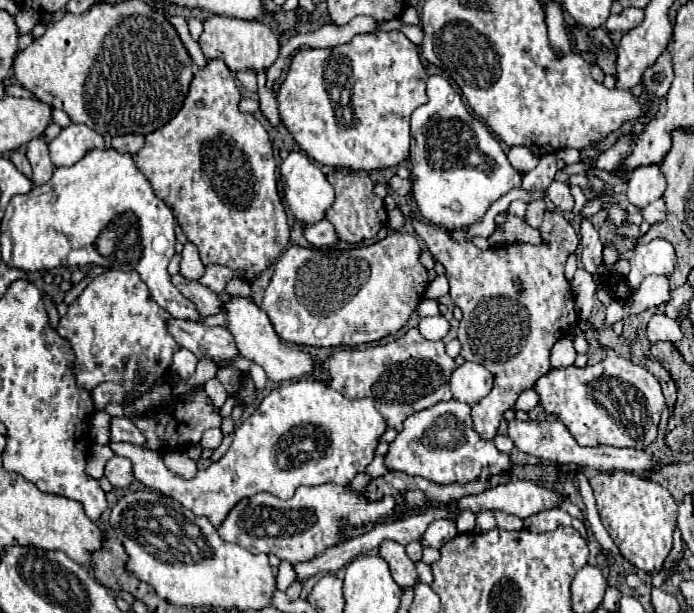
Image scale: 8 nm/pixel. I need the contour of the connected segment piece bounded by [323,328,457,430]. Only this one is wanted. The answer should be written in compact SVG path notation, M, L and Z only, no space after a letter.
M417 328L407 330L401 338L383 346L339 350L325 360L323 366L331 374L331 388L347 398L373 398L377 412L387 420L389 428L395 430L403 430L409 412L419 412L441 400L451 400L449 378L457 368L455 360L447 356L443 340L425 340Z

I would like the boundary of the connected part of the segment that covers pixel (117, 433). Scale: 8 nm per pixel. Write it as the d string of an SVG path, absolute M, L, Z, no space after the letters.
M111 418L111 440L113 442L131 442L131 444L145 444L145 436L129 418Z

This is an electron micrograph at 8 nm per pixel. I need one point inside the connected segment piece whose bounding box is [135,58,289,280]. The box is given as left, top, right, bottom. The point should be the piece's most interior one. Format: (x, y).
(213, 164)

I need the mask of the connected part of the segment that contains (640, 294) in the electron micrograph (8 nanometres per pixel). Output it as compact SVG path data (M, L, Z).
M649 276L641 282L637 290L629 296L629 302L617 302L613 300L607 306L607 318L605 324L611 326L617 320L623 320L627 316L641 314L649 308L659 308L661 304L667 304L671 300L671 286L667 276Z

